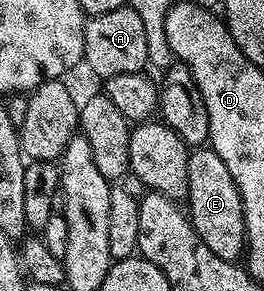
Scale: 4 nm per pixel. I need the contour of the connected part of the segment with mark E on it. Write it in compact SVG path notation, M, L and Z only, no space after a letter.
M197 146L190 151L187 162L185 200L187 201L187 215L193 222L193 229L199 234L199 238L203 238L203 242L207 242L211 254L224 260L240 261L247 252L243 202L231 178L231 170L227 170L223 158L215 154L212 146Z

